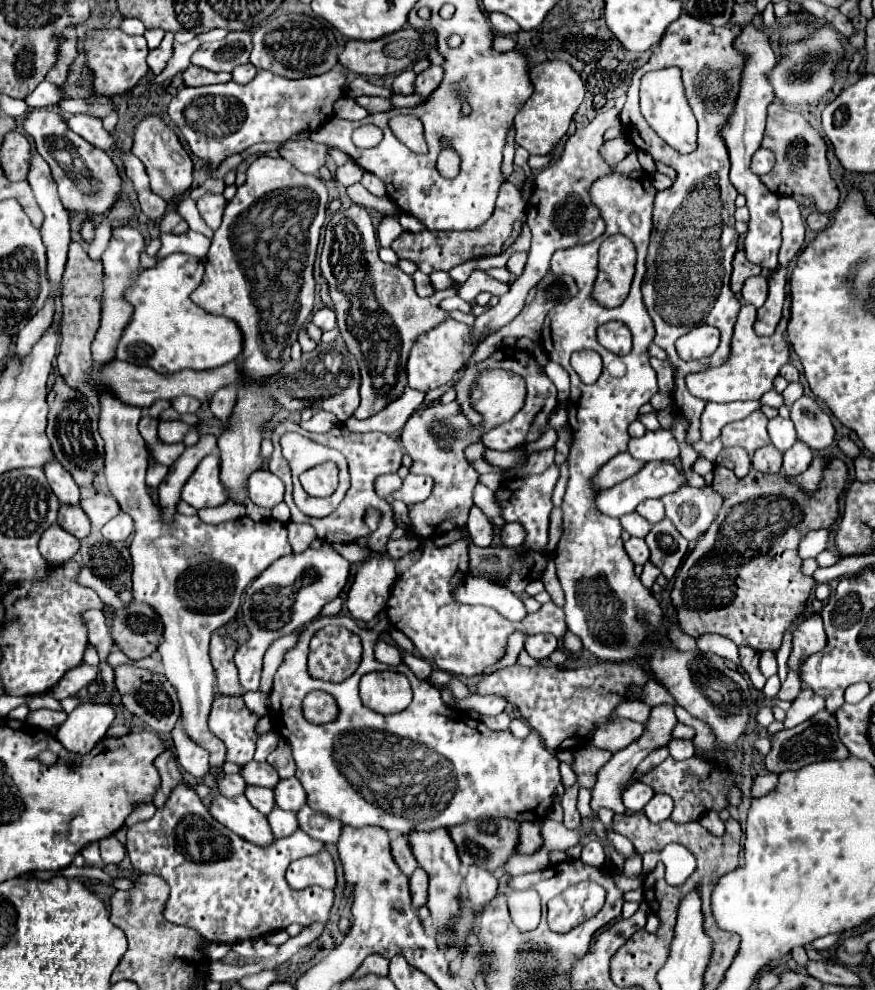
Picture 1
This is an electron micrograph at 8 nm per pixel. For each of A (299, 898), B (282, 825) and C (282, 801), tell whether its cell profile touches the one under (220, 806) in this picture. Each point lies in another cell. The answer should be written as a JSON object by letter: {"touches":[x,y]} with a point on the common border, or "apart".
{"A":{"touches":[235,832]},"B":{"touches":[269,827]},"C":"apart"}

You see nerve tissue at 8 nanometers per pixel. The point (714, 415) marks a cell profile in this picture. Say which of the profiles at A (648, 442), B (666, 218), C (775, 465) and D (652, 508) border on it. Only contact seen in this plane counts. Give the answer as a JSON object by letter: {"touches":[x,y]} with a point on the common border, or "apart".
{"A":"apart","B":{"touches":[699,420]},"C":"apart","D":"apart"}

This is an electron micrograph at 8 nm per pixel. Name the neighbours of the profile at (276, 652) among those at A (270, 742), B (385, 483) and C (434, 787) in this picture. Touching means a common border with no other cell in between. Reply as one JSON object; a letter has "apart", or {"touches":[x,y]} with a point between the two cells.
{"A":"apart","B":"apart","C":{"touches":[281,660]}}

